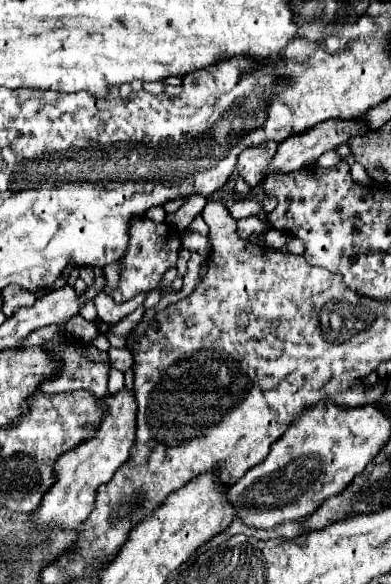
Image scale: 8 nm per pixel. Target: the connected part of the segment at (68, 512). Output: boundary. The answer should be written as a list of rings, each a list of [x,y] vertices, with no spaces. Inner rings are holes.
[[[124,389],[118,395],[106,395],[104,401],[108,405],[108,415],[98,427],[96,437],[92,437],[90,441],[84,441],[82,445],[64,453],[56,461],[58,481],[54,483],[52,489],[46,491],[38,507],[38,513],[36,513],[38,525],[62,525],[62,529],[76,529],[80,523],[88,519],[90,511],[94,509],[98,487],[108,483],[114,477],[116,469],[122,467],[122,463],[128,459],[130,449],[134,445],[134,433],[136,433],[134,393]]]

